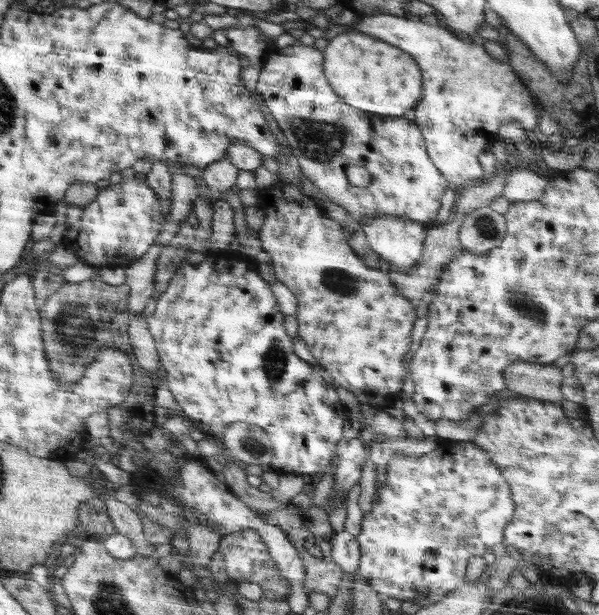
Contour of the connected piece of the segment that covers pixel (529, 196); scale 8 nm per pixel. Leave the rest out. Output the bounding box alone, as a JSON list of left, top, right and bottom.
[502,165,548,202]

